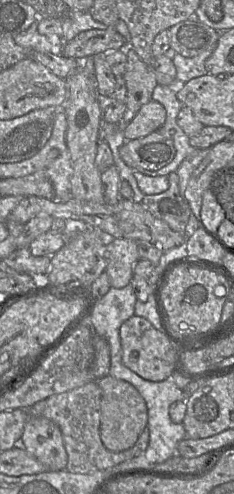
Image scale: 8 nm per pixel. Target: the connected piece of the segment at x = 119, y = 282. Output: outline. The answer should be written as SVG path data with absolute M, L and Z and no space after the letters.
M115 238L106 246L106 272L110 285L123 288L130 284L135 263L139 260L137 241Z

